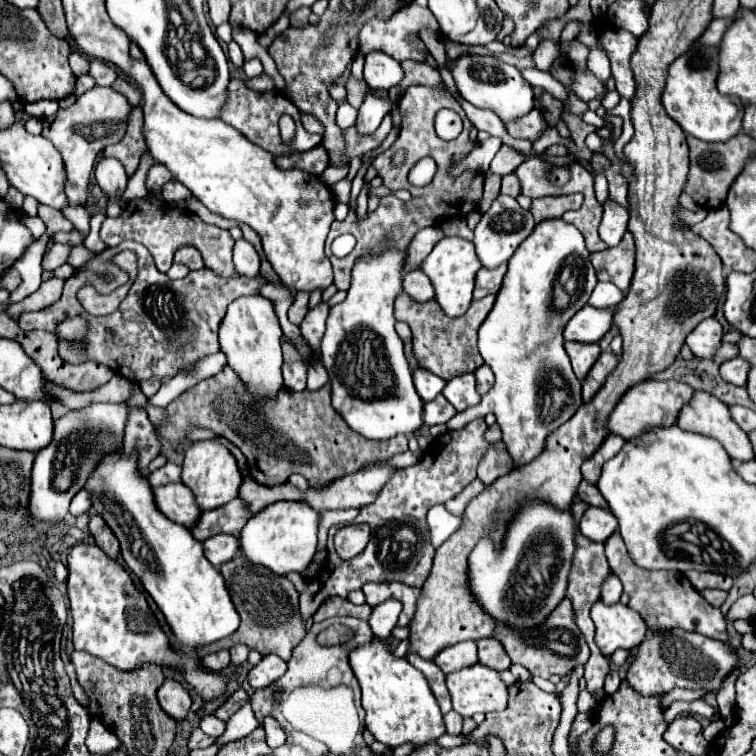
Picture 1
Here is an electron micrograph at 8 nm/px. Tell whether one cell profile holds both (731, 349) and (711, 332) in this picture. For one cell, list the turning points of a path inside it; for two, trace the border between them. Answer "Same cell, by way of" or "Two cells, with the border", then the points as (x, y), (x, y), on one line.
Two cells, with the border (715, 359), (716, 353), (718, 352), (718, 349), (722, 346), (723, 342)

